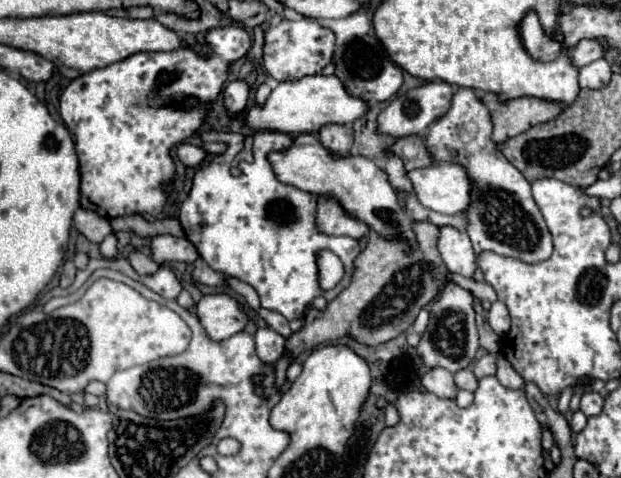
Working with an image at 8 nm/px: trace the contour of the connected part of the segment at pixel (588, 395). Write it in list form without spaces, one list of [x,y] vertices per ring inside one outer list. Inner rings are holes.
[[[585,392],[581,396],[581,412],[585,416],[597,416],[603,408],[603,396],[599,392]]]

